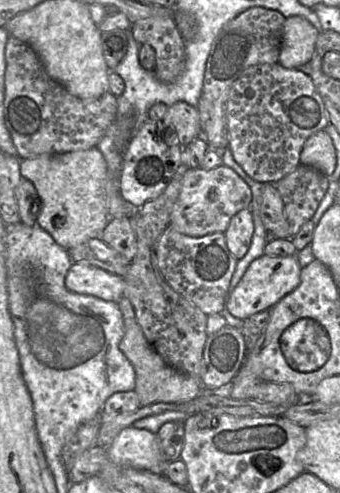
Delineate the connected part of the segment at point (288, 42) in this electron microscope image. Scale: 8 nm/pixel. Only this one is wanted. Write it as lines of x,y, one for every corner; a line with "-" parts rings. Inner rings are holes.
304,17
285,19
279,63
287,69
297,69
309,63
315,50
319,31

